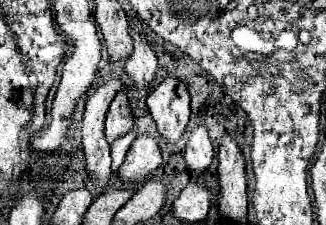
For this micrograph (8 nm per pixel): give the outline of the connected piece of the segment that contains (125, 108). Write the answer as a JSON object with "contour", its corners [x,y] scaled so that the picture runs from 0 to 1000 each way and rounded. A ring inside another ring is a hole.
{"contour":[[[365,400],[328,498],[322,613],[334,640],[347,640],[359,613],[383,604],[402,569],[408,569],[408,507],[396,480],[396,444],[390,444],[383,400]]]}

